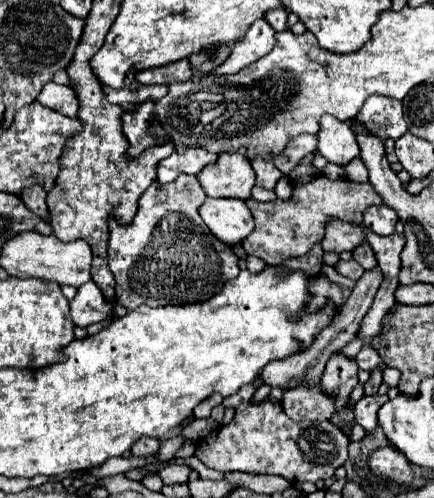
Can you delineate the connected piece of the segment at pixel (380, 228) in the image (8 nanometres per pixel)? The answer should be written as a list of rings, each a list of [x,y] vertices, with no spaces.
[[[386,204],[370,206],[364,212],[364,226],[368,230],[372,230],[374,234],[378,234],[378,236],[390,236],[390,234],[394,234],[396,222],[398,222],[396,212],[390,206],[386,206]]]

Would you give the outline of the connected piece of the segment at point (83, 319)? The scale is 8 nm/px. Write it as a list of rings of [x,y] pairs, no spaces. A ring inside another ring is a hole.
[[[86,282],[78,288],[76,296],[70,300],[70,316],[76,326],[86,328],[88,324],[110,320],[112,304],[104,302],[104,296],[94,282]]]

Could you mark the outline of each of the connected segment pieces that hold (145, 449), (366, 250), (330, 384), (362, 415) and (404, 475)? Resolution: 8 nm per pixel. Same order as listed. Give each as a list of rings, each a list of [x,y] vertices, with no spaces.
[[[142,436],[140,440],[136,440],[136,444],[132,444],[130,452],[134,456],[152,456],[156,450],[158,450],[160,442],[156,438],[150,438],[150,436]]]
[[[362,244],[362,246],[356,248],[352,254],[354,254],[354,260],[356,260],[364,270],[376,268],[376,256],[374,256],[374,252],[372,252],[372,248],[370,248],[368,244]]]
[[[336,352],[330,356],[324,374],[322,374],[322,386],[328,394],[336,396],[336,404],[344,406],[350,392],[358,384],[358,364],[352,358],[346,358],[342,352]]]
[[[364,396],[354,406],[356,422],[364,428],[366,434],[372,434],[376,430],[376,412],[382,408],[382,404],[388,400],[388,396]]]
[[[392,446],[376,450],[370,456],[370,470],[376,476],[390,478],[396,482],[410,482],[412,480],[412,470],[410,470],[408,460],[404,458],[402,452],[394,450]]]

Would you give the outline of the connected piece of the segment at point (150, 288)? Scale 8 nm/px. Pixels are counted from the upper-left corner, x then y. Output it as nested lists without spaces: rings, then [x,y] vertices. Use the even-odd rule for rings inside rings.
[[[178,176],[170,184],[154,182],[140,198],[134,222],[120,226],[114,216],[109,218],[108,264],[116,282],[116,302],[126,310],[134,310],[142,304],[166,306],[166,304],[196,304],[212,298],[222,286],[234,278],[238,270],[238,256],[232,248],[220,244],[208,226],[202,222],[198,208],[204,204],[206,194],[200,188],[196,176]]]

